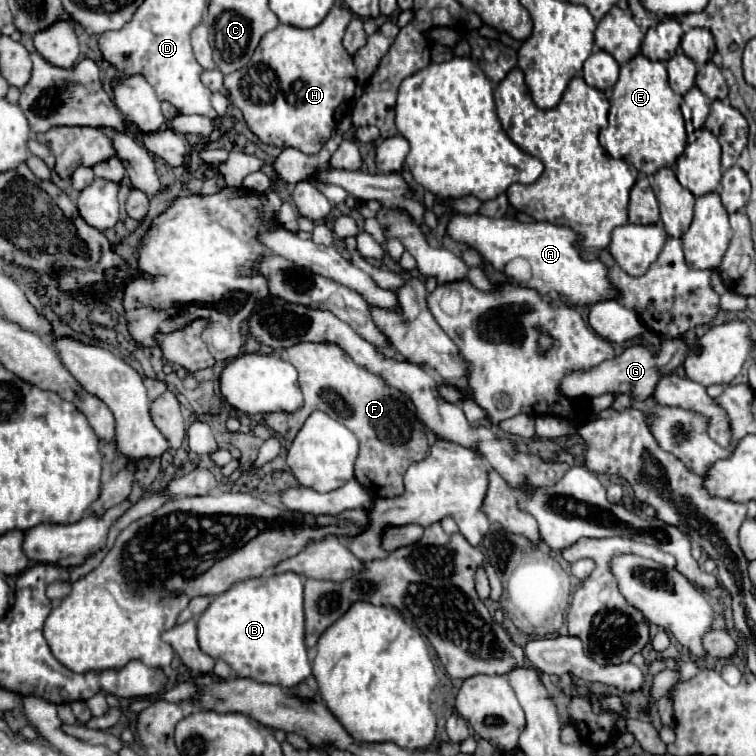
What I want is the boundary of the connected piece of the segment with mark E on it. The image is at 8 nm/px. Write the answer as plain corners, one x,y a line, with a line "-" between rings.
638,54
620,64
620,78
610,96
608,126
600,132
599,142
609,156
626,160
648,176
664,166
674,166
687,144
680,104
682,96
674,94
668,86
664,64

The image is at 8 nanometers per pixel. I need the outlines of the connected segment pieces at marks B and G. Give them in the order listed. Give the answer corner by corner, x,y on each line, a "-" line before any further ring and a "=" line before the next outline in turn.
294,572
260,576
236,582
230,590
216,596
204,614
198,618
198,644
212,656
226,660
236,676
252,678
264,684
276,684
282,688
292,688
312,674
308,660
308,650
304,642
304,600
302,600
302,578
=
682,338
676,340
664,340
662,342
662,350
658,354
654,354
648,346
630,346
626,348
618,358
606,360
590,370
576,370
576,372
568,372
562,382
560,382
560,394
564,394
566,398
592,398
600,396
607,392
614,394
626,394
634,400
646,400
652,396
652,390
658,382
660,376
674,372
686,354
686,344

